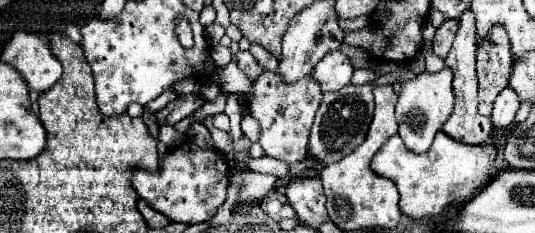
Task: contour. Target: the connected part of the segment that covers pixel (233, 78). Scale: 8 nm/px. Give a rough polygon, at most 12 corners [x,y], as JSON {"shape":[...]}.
{"shape":[[231,42],[232,61],[217,70],[230,93],[252,96],[252,82],[237,66],[238,43]]}

